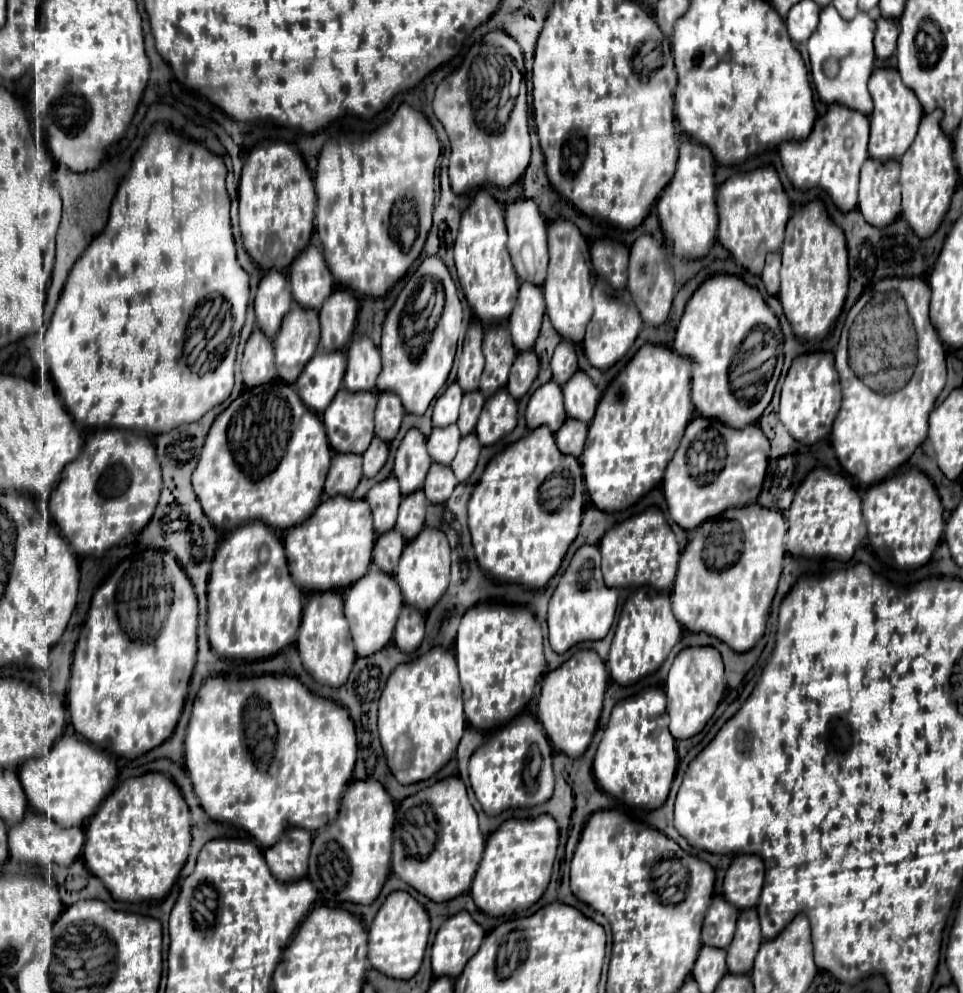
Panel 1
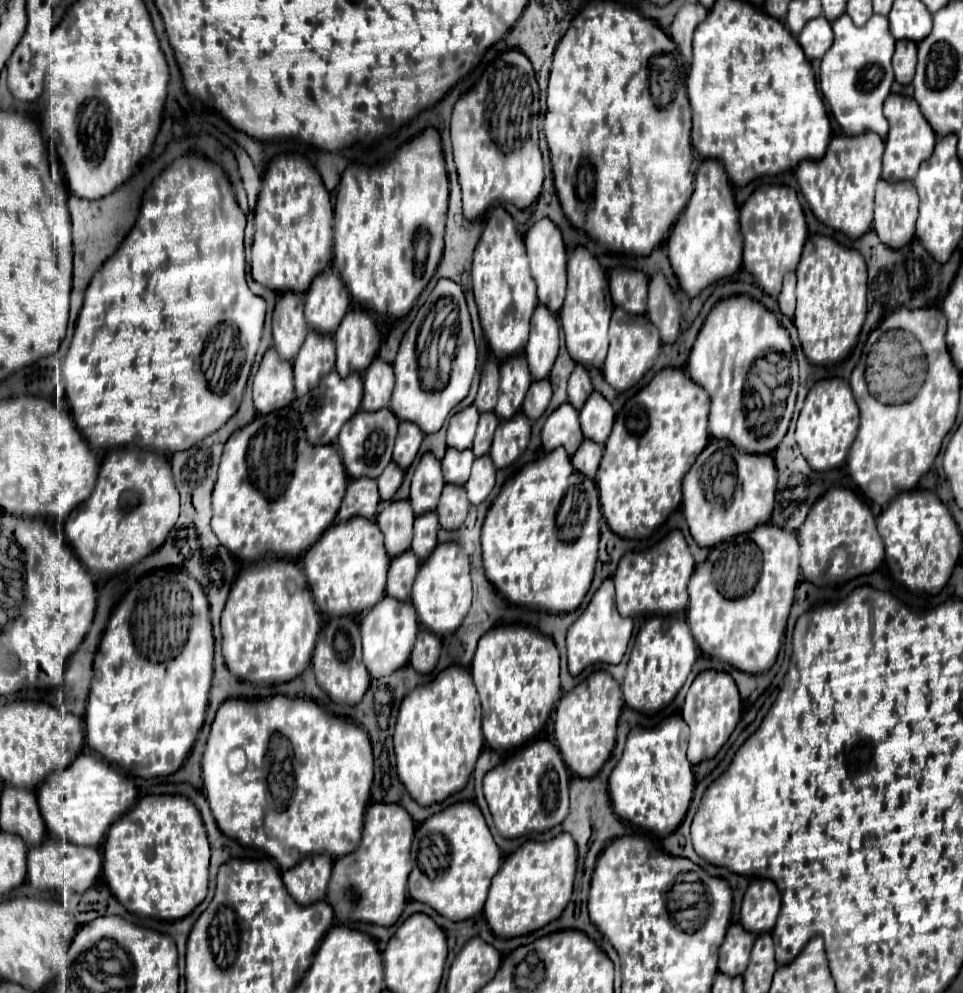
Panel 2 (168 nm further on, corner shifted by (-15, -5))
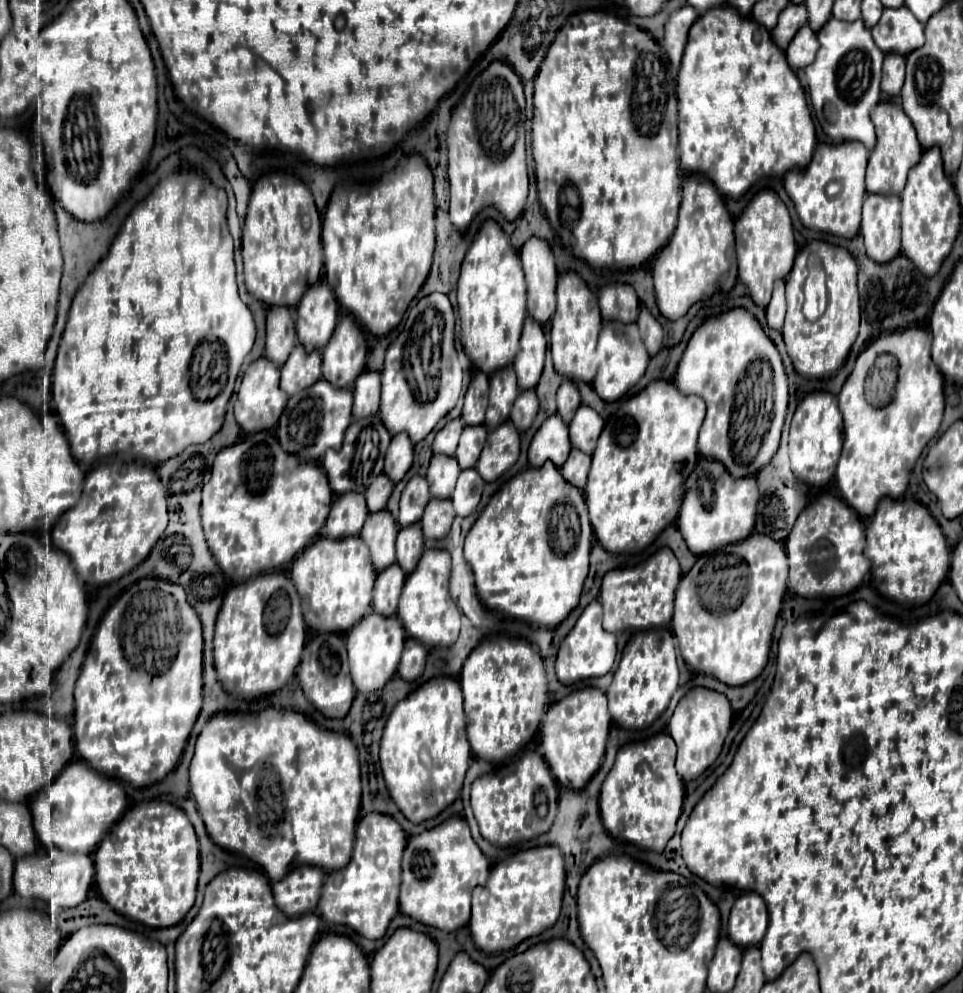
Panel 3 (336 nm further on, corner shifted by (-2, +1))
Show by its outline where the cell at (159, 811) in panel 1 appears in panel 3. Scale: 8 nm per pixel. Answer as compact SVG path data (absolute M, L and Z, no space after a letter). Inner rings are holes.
M164 802L134 806L94 854L96 884L118 914L150 928L176 926L194 906L198 886L198 838L188 816Z

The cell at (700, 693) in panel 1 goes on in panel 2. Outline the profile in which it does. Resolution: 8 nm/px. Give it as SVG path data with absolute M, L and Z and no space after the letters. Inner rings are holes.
M703 670L701 674L697 674L683 704L683 720L689 726L689 750L687 750L689 762L697 764L703 758L713 758L731 736L739 718L741 698L731 674L719 670Z

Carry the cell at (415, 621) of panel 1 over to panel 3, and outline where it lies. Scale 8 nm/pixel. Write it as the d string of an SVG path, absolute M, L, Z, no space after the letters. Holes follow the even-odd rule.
M406 640L406 648L402 652L402 660L398 666L398 676L406 682L414 682L416 678L420 678L424 672L426 654L428 654L428 650L422 648L422 644L418 644L418 640Z

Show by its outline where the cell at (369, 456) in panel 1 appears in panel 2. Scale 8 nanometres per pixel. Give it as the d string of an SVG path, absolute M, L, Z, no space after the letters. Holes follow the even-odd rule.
M389 462L387 470L383 470L383 474L377 478L377 482L379 482L381 500L391 500L403 482L403 470L395 462Z

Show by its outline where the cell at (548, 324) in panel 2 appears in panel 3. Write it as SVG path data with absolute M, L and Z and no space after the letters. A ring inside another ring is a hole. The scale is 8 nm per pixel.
M526 318L522 340L520 340L520 352L514 360L514 370L518 372L518 386L522 390L536 388L546 358L546 338L540 328L540 324L534 324L534 320Z

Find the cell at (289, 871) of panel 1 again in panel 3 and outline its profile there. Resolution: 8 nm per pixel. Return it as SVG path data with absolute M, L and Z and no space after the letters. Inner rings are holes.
M300 866L284 876L280 882L272 882L274 900L288 918L314 912L320 900L326 872L314 866Z

